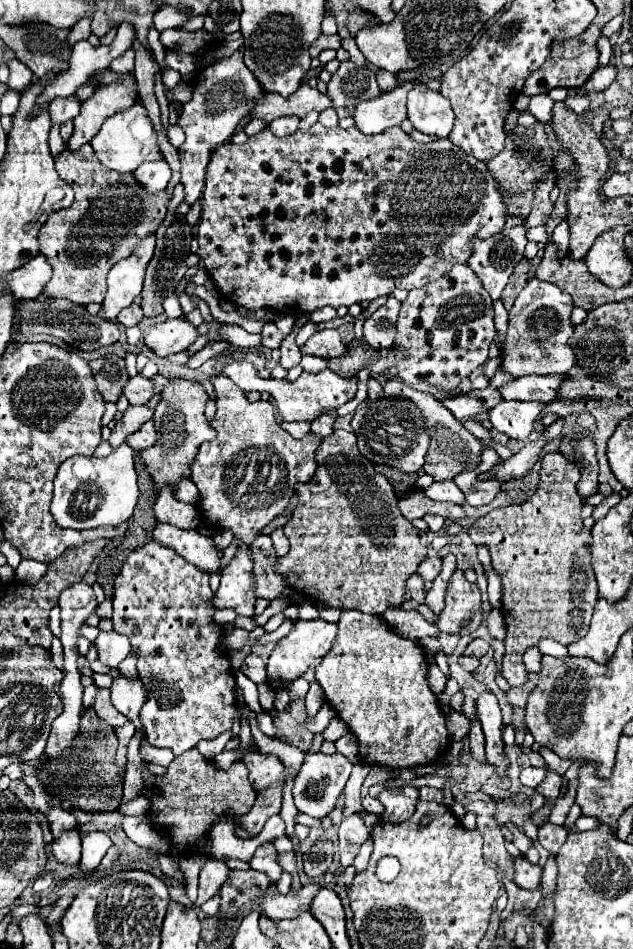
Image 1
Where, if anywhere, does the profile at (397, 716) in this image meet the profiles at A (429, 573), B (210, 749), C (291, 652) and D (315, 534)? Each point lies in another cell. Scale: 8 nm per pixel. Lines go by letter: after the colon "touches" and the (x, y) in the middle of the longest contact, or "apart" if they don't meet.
A: apart
B: apart
C: touches (330, 649)
D: touches (361, 611)

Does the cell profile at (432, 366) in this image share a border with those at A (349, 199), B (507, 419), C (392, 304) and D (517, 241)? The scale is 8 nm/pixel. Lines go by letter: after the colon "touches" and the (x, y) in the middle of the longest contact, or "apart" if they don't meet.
A: touches (438, 277)
B: apart
C: touches (396, 327)
D: touches (480, 281)

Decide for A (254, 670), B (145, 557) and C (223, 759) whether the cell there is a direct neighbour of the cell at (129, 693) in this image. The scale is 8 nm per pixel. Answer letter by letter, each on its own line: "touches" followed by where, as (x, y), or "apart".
A: apart
B: touches (145, 698)
C: apart

